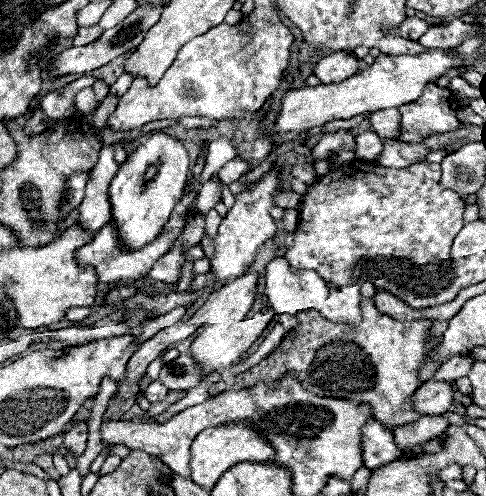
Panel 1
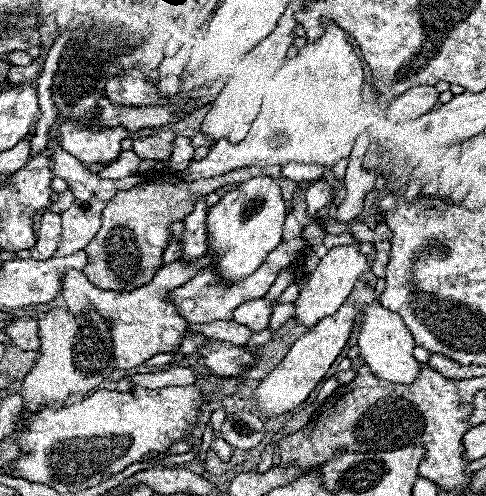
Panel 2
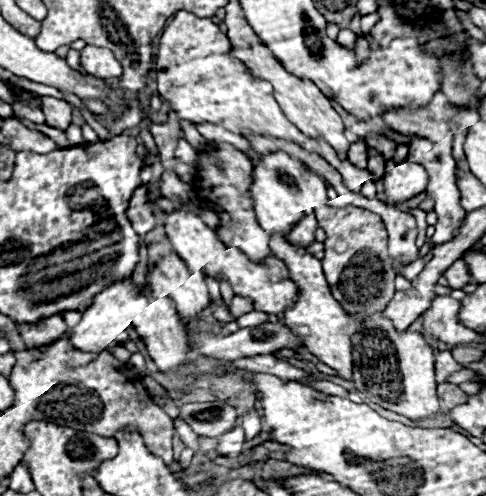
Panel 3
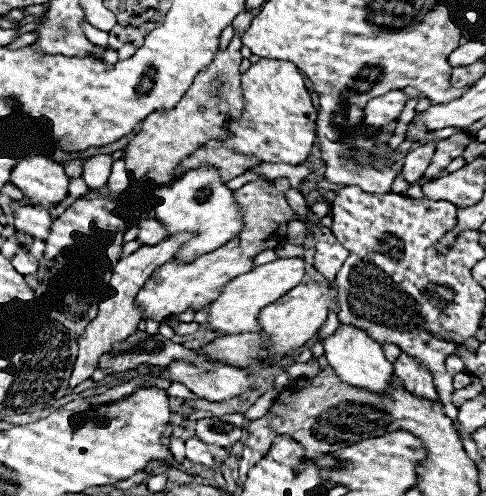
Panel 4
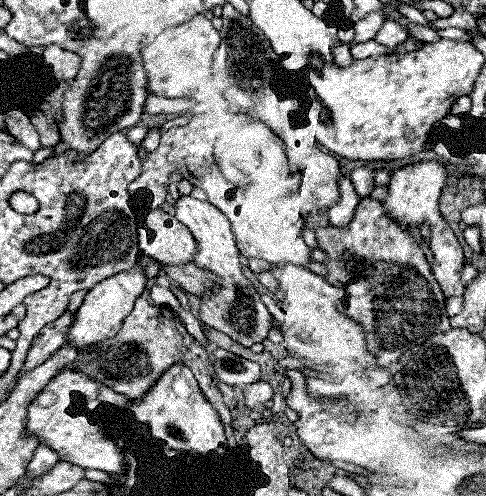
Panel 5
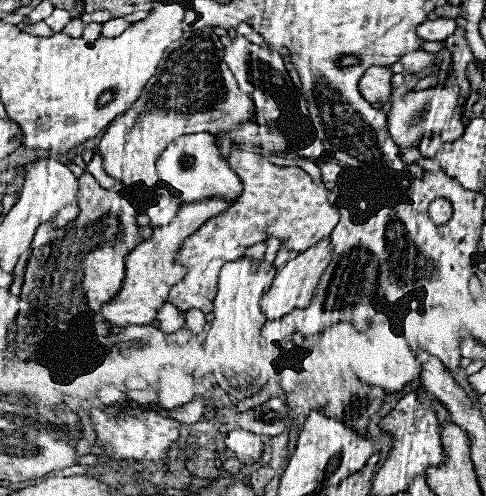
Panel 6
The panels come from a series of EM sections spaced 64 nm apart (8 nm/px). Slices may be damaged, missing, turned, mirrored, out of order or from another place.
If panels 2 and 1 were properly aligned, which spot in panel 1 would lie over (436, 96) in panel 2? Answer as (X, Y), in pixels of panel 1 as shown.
(359, 63)

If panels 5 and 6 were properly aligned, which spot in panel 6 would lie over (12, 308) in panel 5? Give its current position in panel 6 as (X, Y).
(474, 334)

